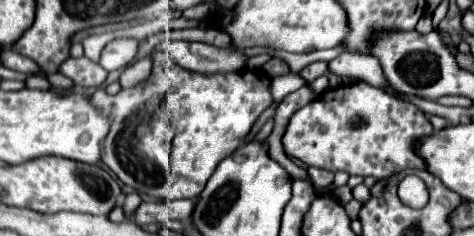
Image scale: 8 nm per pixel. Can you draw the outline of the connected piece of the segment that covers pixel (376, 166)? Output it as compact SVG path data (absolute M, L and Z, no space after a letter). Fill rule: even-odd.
M352 82L328 88L324 90L324 94L320 94L320 98L296 110L282 136L282 144L288 156L302 160L306 166L318 166L332 172L344 170L348 174L374 176L376 180L380 180L404 168L426 168L424 160L414 154L414 144L418 138L428 134L432 134L432 124L428 122L428 116L414 104L398 100L384 90L370 86L368 82Z

